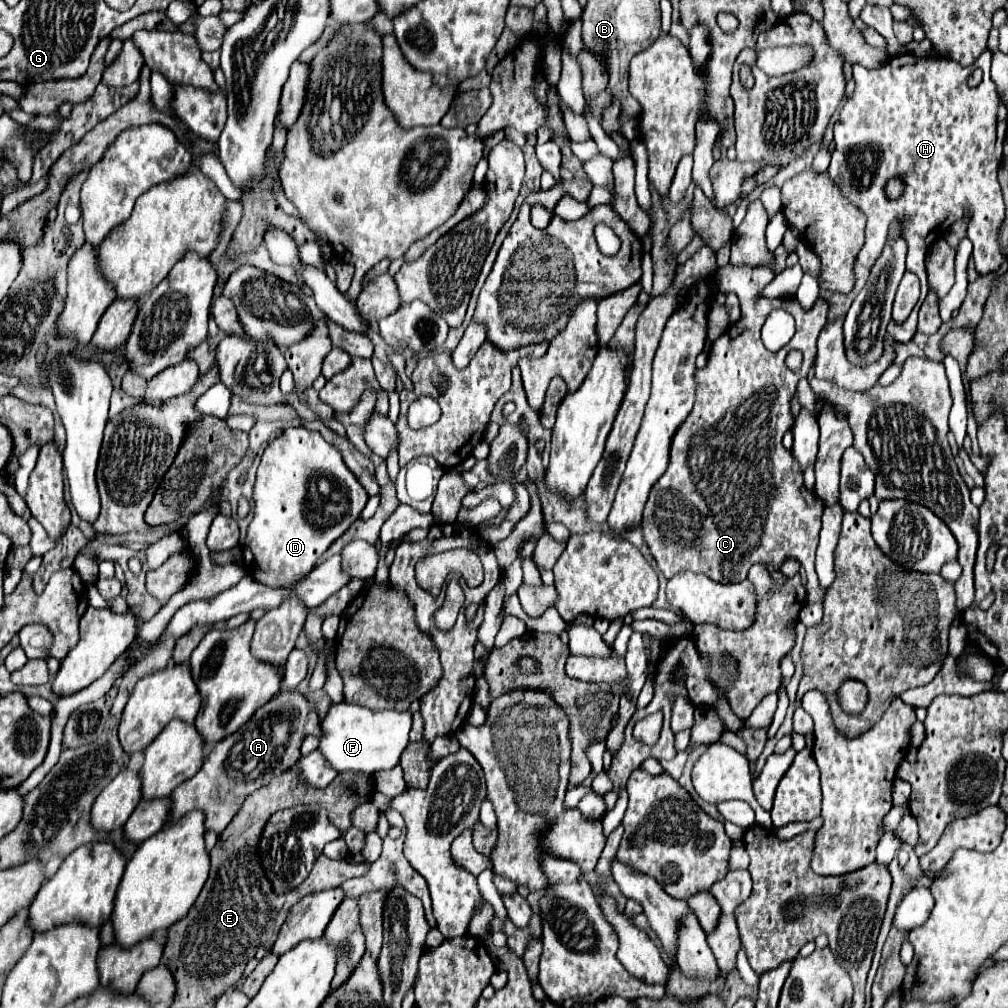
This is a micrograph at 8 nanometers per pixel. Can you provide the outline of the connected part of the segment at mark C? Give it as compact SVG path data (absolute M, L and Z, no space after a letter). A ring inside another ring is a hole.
M726 265L726 267L720 267L716 271L716 279L718 279L718 289L720 291L734 291L740 299L740 319L736 323L730 325L730 329L714 343L714 351L710 351L710 359L708 359L708 365L706 369L700 369L696 371L696 405L694 405L694 411L692 415L686 419L686 423L682 423L682 427L678 429L678 433L674 435L674 441L672 441L672 451L670 451L670 465L666 469L666 473L658 479L658 483L652 487L650 491L650 497L646 501L646 507L644 507L644 517L642 517L642 531L644 531L644 539L646 543L650 545L650 551L658 563L658 569L664 573L666 579L678 575L680 571L696 571L696 573L704 573L708 575L710 579L714 581L720 581L720 583L740 583L748 577L748 569L754 565L754 563L772 563L774 569L778 569L786 559L796 559L802 563L802 567L806 569L806 575L808 575L808 583L806 583L806 591L808 591L808 601L818 601L818 599L824 599L824 589L818 585L818 577L816 577L816 569L814 569L814 553L816 553L816 547L818 547L818 533L820 533L820 517L822 517L822 511L824 511L824 501L816 497L814 505L808 505L802 497L802 487L792 487L792 453L784 449L782 445L782 437L788 429L792 429L792 413L790 413L790 397L796 395L796 385L798 381L808 373L808 365L812 363L814 355L816 355L816 339L818 339L818 333L822 331L822 327L826 325L826 313L828 313L828 303L818 299L816 305L810 309L810 311L804 311L800 307L800 303L796 299L764 299L764 297L758 297L758 293L774 279L772 271L768 267L748 267L748 265ZM774 309L784 309L788 311L794 319L796 319L796 335L792 337L790 345L786 345L784 349L780 349L778 353L770 353L768 349L764 349L762 345L762 339L760 339L760 329L766 321L766 317L770 315L770 311ZM790 351L800 351L802 353L802 367L798 371L792 371L786 367L786 355ZM696 447L696 485L692 481L692 473L690 473L690 463L688 463L688 453L690 449Z

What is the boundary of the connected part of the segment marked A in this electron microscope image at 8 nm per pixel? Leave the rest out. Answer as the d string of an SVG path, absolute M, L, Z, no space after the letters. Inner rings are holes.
M282 689L266 705L262 705L246 725L242 725L230 737L218 741L206 757L202 769L192 779L174 789L174 793L170 795L170 823L182 819L192 809L202 809L206 813L206 829L222 833L250 793L270 783L270 779L278 773L288 771L294 761L302 757L300 745L306 735L322 737L316 707L310 703L308 709L308 699L302 693Z

